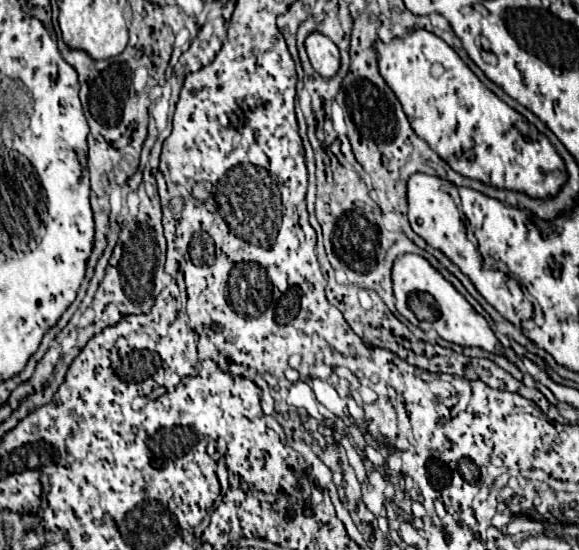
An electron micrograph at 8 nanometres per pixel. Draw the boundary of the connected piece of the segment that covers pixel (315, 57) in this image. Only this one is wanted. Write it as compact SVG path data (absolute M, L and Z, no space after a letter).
M313 32L305 40L305 46L307 46L311 66L317 74L321 74L323 78L333 78L339 72L341 58L339 58L339 48L335 46L333 40L329 40L319 32Z

